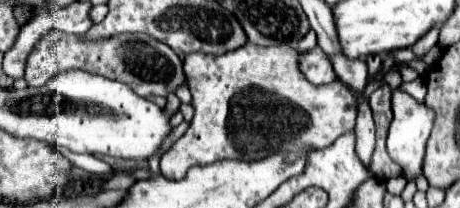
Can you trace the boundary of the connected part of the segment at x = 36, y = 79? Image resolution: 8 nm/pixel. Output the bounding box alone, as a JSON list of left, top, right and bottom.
[24,31,186,95]

